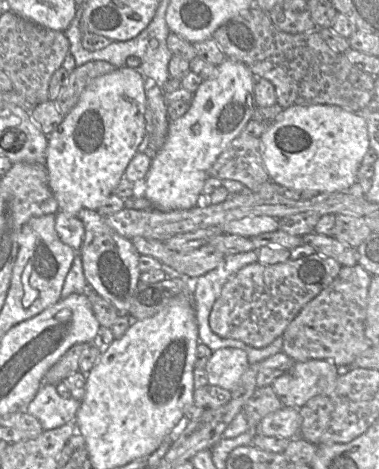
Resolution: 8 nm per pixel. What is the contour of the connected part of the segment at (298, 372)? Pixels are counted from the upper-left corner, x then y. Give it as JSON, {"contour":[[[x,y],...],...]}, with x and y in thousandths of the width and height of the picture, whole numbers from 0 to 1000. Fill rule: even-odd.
{"contour":[[[821,765],[778,772],[770,785],[715,819],[749,868],[794,870],[818,851],[855,840],[892,806],[892,785],[865,768]]]}

